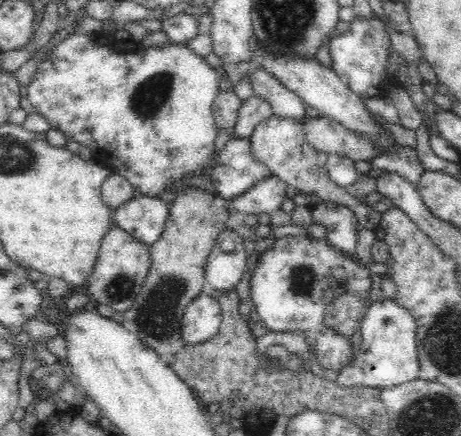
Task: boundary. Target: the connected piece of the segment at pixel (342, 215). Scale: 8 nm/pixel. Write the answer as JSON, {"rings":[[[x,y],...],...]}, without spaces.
{"rings":[[[317,201],[313,207],[311,207],[312,217],[314,218],[315,223],[319,223],[326,228],[328,244],[332,246],[332,248],[338,248],[342,251],[349,251],[354,253],[354,249],[356,247],[356,229],[358,229],[358,225],[362,225],[359,223],[358,218],[355,216],[355,212],[351,210],[349,207],[344,207],[343,205],[335,204],[334,202],[320,202]]]}

